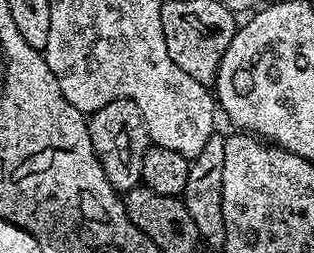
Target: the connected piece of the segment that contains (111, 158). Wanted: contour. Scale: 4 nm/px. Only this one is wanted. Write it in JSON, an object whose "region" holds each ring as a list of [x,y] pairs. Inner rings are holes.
{"region":[[[126,97],[106,101],[95,113],[89,114],[88,124],[96,159],[100,159],[100,167],[104,167],[108,183],[112,183],[112,187],[119,191],[140,184],[144,151],[148,151],[152,143],[144,123],[144,115],[140,115],[140,107],[136,107],[136,103],[132,103]]]}

